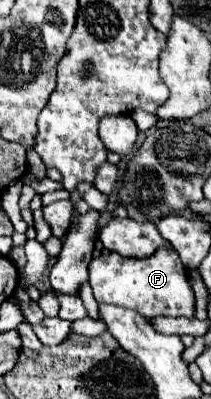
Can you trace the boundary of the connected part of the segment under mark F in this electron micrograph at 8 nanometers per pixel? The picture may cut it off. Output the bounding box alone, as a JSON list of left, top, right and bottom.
[90,249,194,317]

